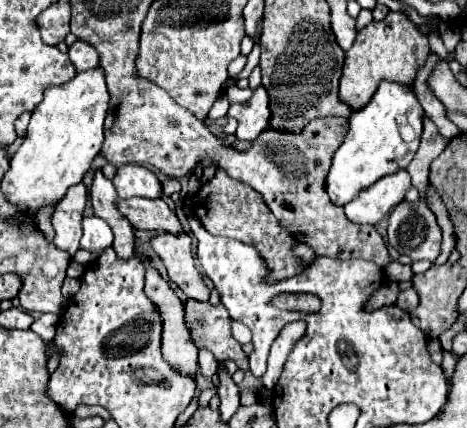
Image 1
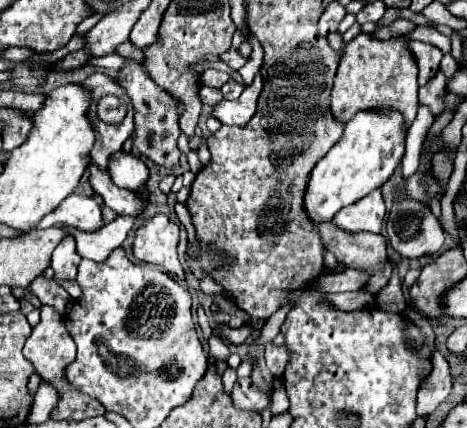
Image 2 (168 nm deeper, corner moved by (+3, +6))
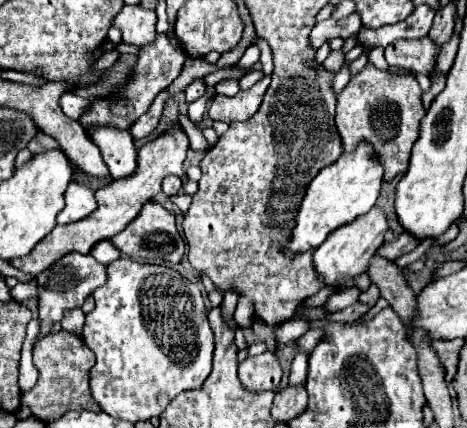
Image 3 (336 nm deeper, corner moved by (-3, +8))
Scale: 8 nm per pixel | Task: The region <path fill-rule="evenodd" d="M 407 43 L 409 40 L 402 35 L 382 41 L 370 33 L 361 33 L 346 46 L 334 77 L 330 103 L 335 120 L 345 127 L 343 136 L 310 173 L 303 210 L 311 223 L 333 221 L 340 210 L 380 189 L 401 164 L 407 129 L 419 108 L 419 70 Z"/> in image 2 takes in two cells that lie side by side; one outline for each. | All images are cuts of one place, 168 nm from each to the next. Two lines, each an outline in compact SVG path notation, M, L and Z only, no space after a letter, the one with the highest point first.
M370 33L358 34L351 40L341 57L331 90L330 110L337 122L345 125L356 113L365 110L398 111L405 118L405 128L410 128L419 108L419 70L407 43L409 40L402 35L382 41Z
M365 110L356 113L345 124L343 136L328 150L310 173L304 193L303 210L311 223L333 221L334 215L346 206L380 189L401 164L405 153L407 128L398 111L386 113Z

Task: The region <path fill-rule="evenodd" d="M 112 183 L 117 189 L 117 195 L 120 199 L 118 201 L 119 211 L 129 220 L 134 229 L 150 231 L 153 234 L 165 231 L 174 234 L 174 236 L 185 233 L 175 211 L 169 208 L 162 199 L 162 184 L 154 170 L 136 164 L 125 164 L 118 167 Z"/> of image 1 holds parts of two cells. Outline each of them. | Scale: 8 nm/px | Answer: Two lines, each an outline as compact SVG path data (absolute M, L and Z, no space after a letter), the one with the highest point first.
M125 164L118 167L112 183L117 189L119 199L128 200L133 197L163 198L163 188L159 178L154 170L143 166Z
M162 198L120 199L118 208L133 225L133 228L139 231L150 231L153 234L165 231L174 234L174 236L185 233L177 214L167 206Z

